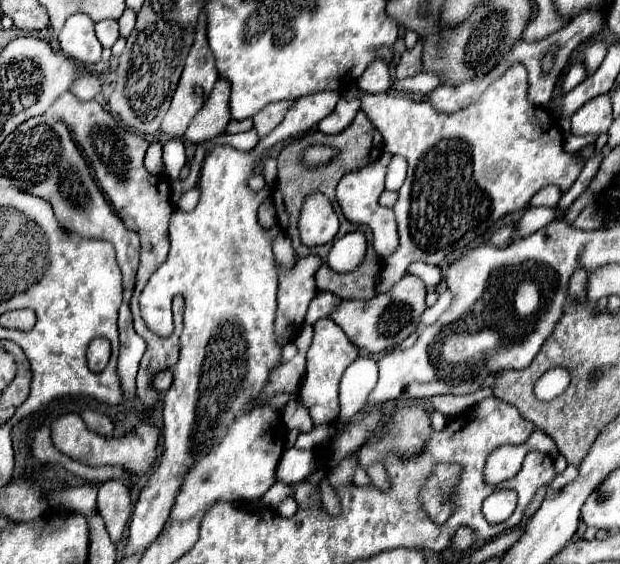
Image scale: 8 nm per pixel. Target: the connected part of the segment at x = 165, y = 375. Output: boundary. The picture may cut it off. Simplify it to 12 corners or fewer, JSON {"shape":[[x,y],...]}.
{"shape":[[171,369],[161,371],[154,377],[154,387],[167,391],[173,381]]}

